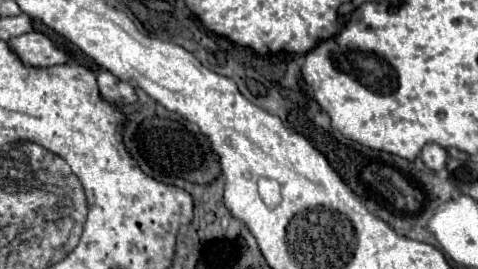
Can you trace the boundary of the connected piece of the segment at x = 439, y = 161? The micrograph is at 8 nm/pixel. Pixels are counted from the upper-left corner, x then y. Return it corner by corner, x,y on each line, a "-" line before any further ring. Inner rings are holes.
426,144
420,152
420,158
424,160
424,164
434,170
434,172
440,172
446,168
446,162
448,162
448,154
442,146
438,144

